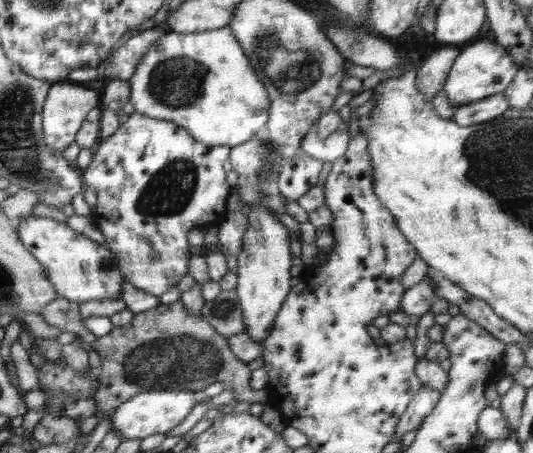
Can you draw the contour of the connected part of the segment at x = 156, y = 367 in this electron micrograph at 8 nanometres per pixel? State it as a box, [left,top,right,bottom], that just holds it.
[92,300,269,416]

